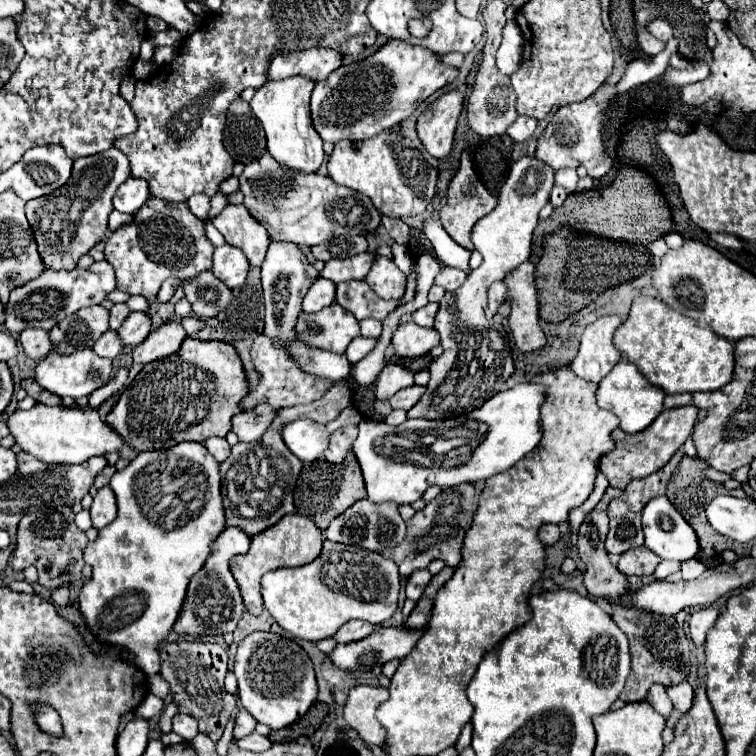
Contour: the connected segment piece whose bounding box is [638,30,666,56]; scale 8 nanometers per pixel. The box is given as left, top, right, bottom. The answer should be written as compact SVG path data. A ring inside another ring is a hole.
M640 32L638 34L638 42L640 42L640 48L648 54L648 56L656 56L658 52L662 52L664 50L664 42L660 42L660 40L656 40L650 32Z

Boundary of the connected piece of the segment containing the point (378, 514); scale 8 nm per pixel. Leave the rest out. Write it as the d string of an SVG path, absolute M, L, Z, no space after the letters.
M358 500L330 522L330 526L324 530L324 536L334 542L354 544L366 550L380 552L384 548L394 548L396 544L400 544L400 540L404 540L406 524L398 514L398 504L392 504L392 502L372 504L370 500Z

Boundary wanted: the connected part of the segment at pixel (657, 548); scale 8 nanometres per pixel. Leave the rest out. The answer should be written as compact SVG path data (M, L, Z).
M656 496L642 512L644 544L662 560L690 560L698 552L696 532L670 504L666 496Z

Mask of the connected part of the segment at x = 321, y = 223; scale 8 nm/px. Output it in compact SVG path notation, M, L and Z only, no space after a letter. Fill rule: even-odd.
M270 154L250 162L240 174L244 206L266 228L268 236L278 242L316 246L340 234L368 234L380 226L380 212L360 192L338 186L330 176L298 174L278 164Z

